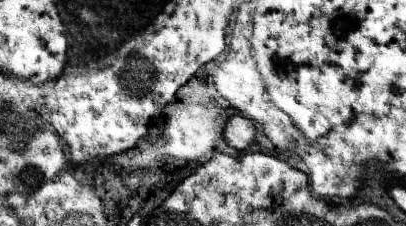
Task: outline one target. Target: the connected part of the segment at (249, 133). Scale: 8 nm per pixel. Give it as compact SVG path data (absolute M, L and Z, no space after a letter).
M231 116L227 120L223 134L225 134L225 140L229 146L233 146L237 150L245 150L255 138L255 126L245 116Z

